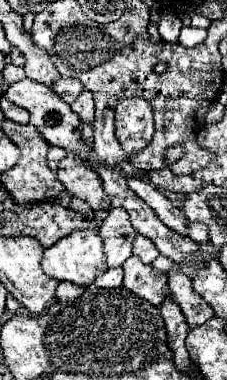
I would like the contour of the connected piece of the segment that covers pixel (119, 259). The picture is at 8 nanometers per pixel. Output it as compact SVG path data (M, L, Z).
M111 208L109 216L103 220L99 228L99 236L103 238L107 264L109 268L115 268L121 266L131 256L131 248L137 232L131 226L129 214L123 208Z

